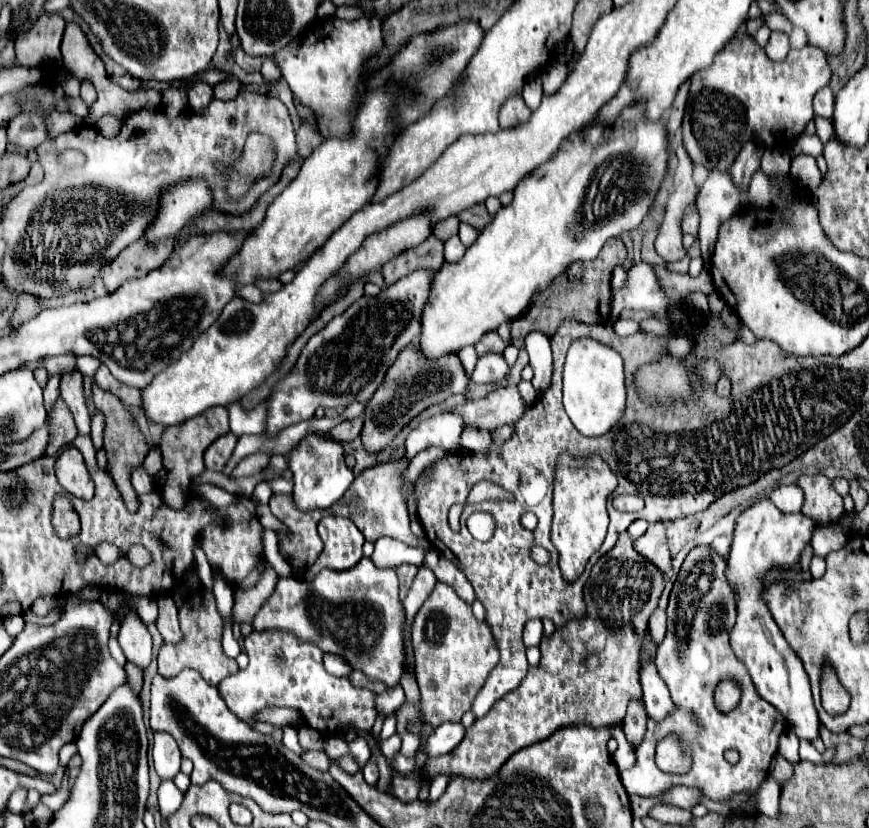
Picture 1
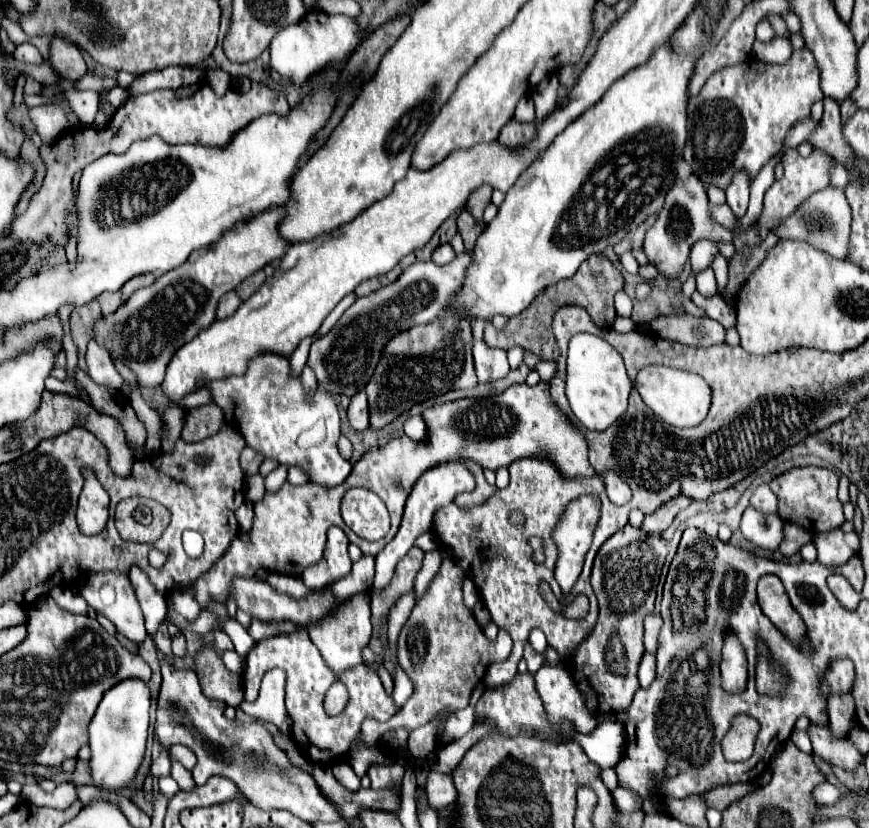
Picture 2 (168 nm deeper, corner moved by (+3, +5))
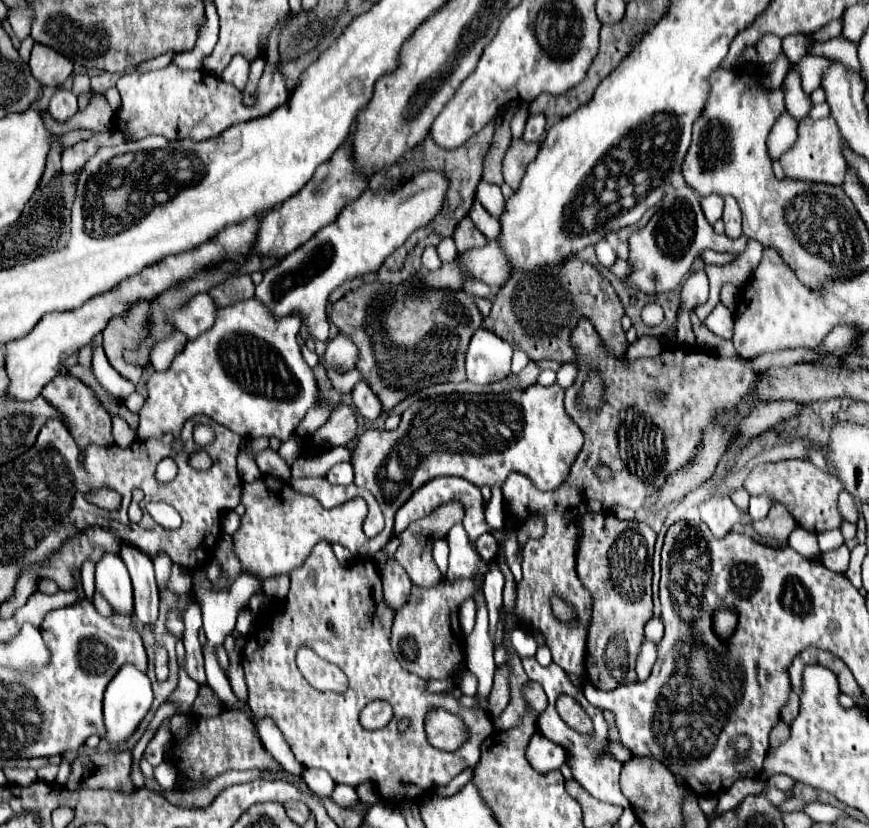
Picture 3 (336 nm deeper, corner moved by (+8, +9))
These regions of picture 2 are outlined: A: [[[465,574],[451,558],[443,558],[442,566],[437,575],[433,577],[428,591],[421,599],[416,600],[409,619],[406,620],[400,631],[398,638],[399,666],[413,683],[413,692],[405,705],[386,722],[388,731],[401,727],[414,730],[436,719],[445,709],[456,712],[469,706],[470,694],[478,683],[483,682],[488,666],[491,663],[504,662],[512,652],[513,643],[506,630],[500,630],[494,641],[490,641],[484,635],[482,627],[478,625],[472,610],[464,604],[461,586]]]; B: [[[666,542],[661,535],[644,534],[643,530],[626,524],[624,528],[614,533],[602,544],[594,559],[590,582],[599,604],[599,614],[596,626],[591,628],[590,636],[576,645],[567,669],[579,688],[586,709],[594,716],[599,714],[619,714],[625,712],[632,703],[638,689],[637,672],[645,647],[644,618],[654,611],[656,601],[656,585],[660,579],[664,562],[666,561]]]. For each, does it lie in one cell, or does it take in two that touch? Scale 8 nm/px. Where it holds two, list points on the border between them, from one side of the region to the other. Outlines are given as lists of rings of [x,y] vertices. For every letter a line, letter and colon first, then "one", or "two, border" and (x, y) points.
A: one
B: one

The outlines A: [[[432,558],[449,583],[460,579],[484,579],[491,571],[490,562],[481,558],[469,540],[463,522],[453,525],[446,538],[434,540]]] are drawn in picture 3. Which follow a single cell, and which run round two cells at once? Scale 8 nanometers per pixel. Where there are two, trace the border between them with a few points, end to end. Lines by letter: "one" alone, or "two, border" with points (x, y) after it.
A: two, border (446, 538), (449, 552), (447, 568), (443, 576)

